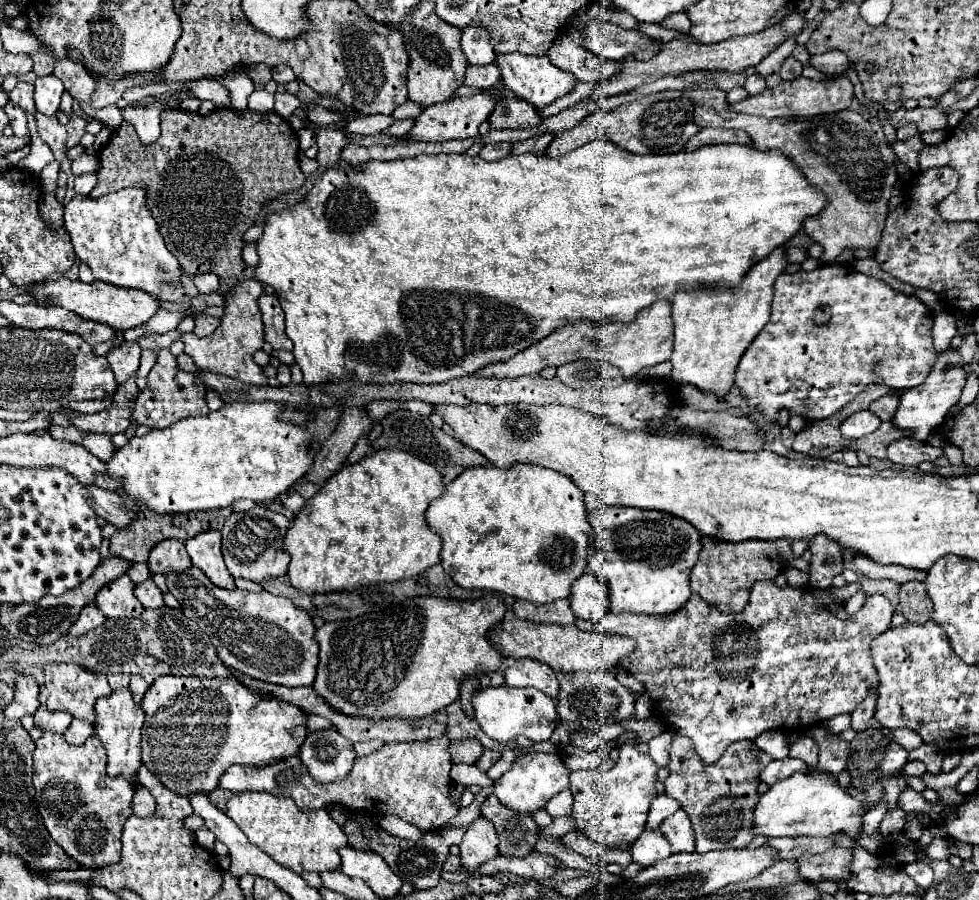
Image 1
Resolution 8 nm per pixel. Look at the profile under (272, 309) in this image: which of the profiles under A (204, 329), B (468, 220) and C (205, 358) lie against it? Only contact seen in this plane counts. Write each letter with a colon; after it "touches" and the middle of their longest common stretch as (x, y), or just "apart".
A: apart
B: touches (284, 321)
C: touches (261, 316)

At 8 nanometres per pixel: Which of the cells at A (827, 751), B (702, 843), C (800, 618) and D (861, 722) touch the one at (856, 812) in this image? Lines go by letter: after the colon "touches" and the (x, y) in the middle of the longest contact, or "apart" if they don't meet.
A: touches (826, 771)
B: touches (753, 816)
C: apart
D: apart

